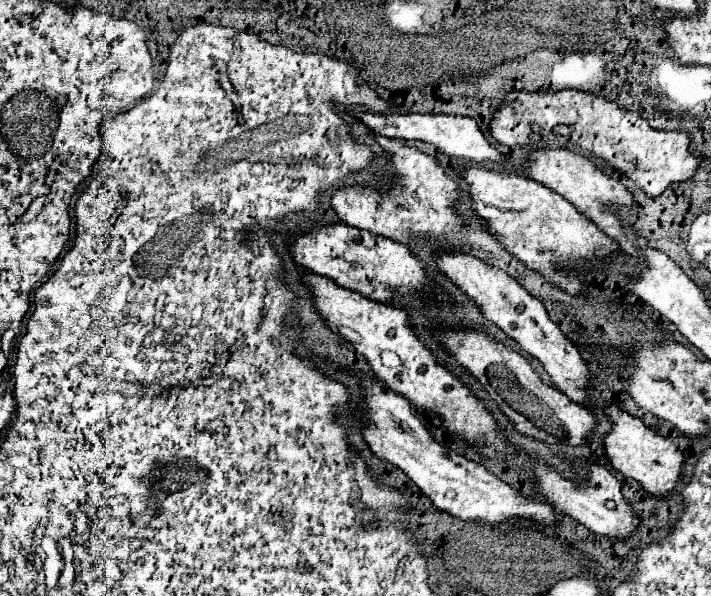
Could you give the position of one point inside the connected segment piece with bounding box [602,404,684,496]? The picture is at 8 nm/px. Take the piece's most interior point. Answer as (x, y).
(636, 451)

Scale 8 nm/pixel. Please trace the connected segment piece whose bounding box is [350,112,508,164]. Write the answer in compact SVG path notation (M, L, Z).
M350 112L350 114L360 118L376 134L382 134L388 138L422 140L422 142L434 144L438 150L442 150L450 158L462 158L468 162L496 162L496 164L502 164L504 160L508 160L494 146L490 146L490 142L482 134L482 130L474 118L444 116L444 114L440 114L440 116L430 116L430 114L370 114L370 112L364 112L364 114Z

